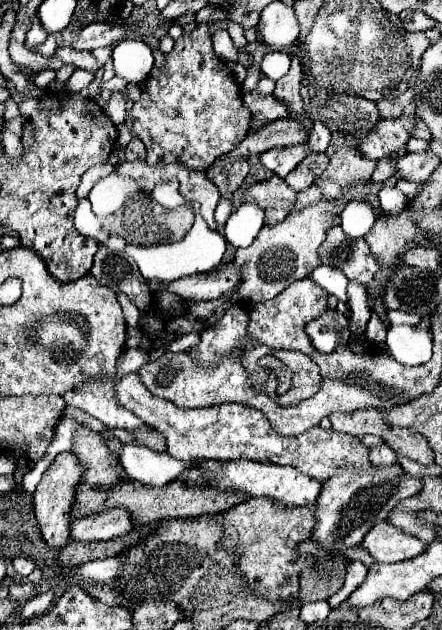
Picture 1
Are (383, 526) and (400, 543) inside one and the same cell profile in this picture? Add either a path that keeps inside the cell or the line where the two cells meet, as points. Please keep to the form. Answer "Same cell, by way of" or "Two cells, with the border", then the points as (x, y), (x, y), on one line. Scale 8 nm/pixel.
Same cell, by way of (384, 543)

